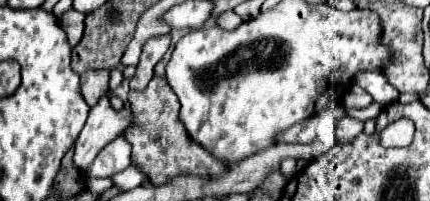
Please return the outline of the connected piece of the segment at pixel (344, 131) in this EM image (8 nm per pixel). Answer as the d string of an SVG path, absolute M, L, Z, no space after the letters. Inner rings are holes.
M346 115L337 123L335 129L336 139L339 143L349 143L349 141L353 141L355 135L363 132L363 128L363 122L357 119L351 119L351 117Z

